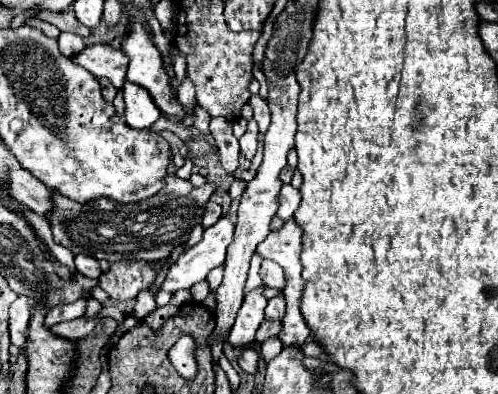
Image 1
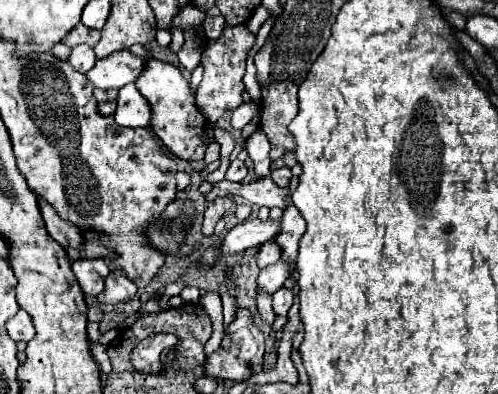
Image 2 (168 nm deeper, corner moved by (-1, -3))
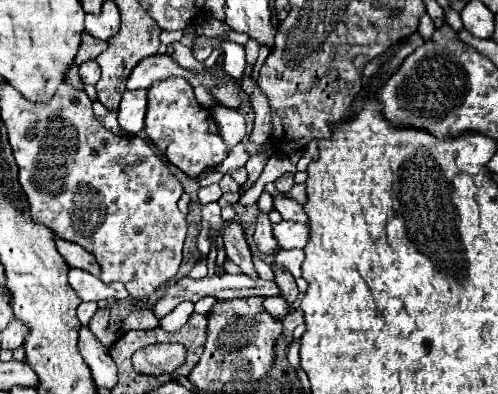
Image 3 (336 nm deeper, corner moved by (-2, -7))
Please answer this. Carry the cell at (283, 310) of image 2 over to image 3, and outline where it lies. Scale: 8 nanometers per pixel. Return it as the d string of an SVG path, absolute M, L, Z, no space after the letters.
M271 268L271 270L273 270L273 274L275 274L275 282L277 282L277 286L281 288L283 298L285 298L289 304L293 304L293 302L297 300L297 296L299 296L295 278L289 276L289 272L285 272L285 268Z

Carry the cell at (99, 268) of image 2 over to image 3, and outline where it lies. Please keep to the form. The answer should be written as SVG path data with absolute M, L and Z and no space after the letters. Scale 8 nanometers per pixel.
M71 268L69 270L69 284L77 292L77 296L83 302L99 302L99 300L123 300L129 296L129 292L121 284L105 284L97 276Z

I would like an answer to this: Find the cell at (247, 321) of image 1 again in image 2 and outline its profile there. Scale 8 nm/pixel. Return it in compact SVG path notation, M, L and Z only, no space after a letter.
M278 260L274 266L268 266L268 268L264 268L260 272L260 276L258 276L258 288L262 292L266 292L266 294L272 296L276 290L282 288L282 284L284 284L284 280L288 276L290 276L290 266L284 264L282 260Z

